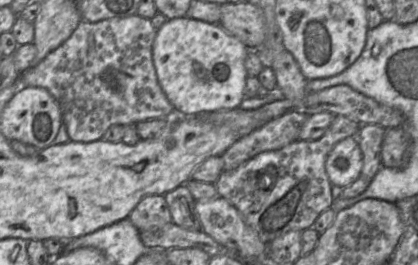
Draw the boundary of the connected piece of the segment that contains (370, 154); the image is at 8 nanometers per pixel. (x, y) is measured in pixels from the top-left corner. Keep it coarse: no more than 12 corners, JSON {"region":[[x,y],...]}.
{"region":[[363,124],[360,177],[372,180],[382,166],[386,129]]}

